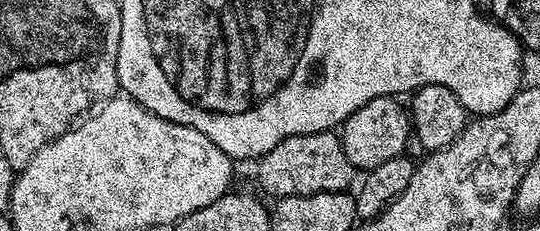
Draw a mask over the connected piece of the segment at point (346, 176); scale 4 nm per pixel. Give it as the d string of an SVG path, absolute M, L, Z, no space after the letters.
M337 132L305 133L289 137L280 142L272 151L257 158L258 185L266 193L271 193L271 198L295 197L296 195L312 195L313 193L345 193L355 184L356 170L352 163L348 163L348 155L344 155L341 136Z

